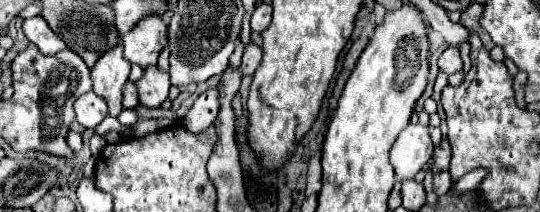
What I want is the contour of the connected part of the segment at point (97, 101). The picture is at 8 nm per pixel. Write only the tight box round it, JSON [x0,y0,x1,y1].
[75,91,107,129]

